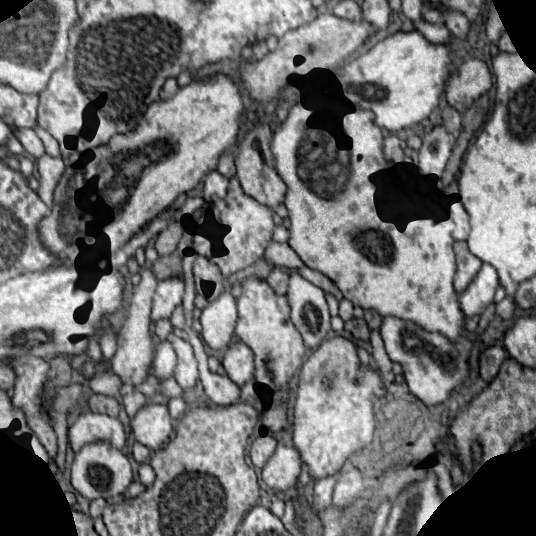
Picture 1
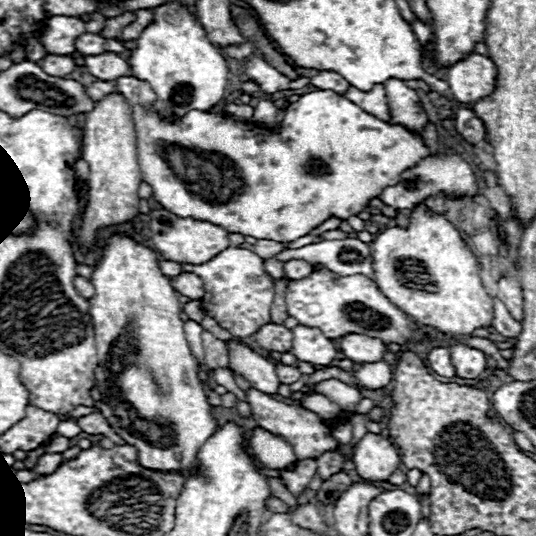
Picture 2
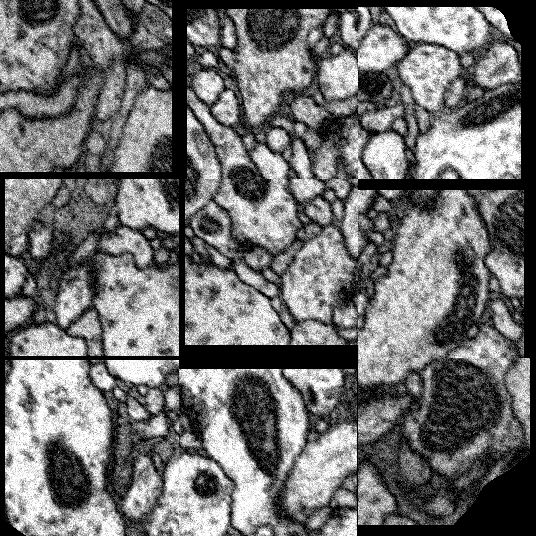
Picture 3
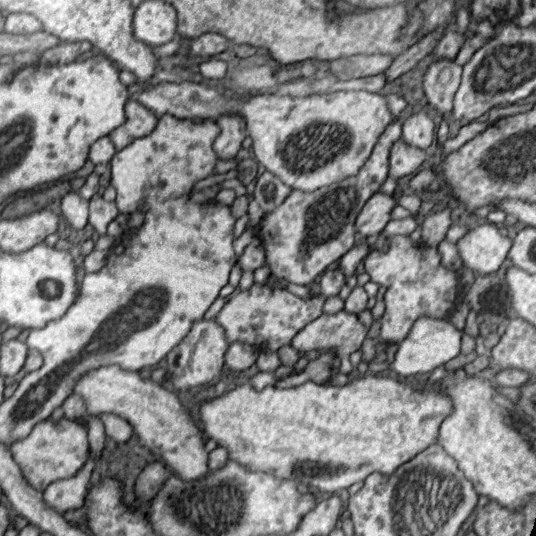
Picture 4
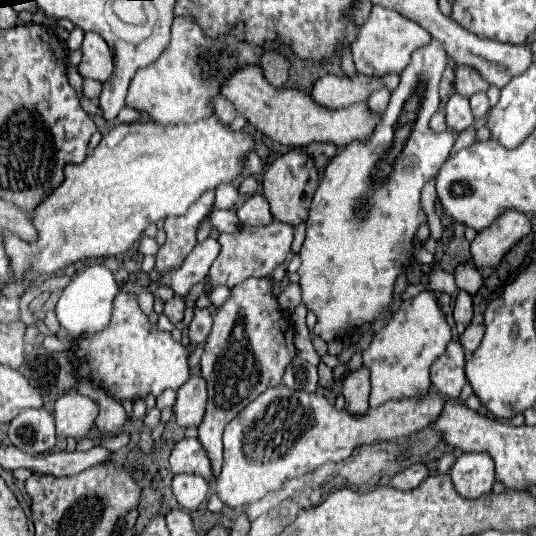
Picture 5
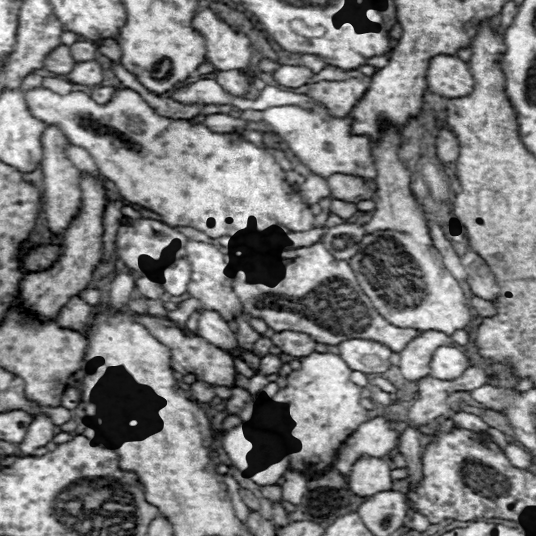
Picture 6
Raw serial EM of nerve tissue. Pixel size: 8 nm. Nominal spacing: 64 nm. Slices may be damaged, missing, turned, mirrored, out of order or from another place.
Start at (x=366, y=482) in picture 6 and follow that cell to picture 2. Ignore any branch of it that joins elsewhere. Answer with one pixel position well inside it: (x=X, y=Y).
(x=376, y=460)

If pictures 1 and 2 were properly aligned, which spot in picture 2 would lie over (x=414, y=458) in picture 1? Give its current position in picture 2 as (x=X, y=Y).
(x=520, y=232)

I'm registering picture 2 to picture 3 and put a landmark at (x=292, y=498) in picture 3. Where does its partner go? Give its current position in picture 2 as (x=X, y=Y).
(x=114, y=137)

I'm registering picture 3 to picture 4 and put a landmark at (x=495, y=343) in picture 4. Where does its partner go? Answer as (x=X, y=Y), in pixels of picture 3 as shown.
(x=412, y=96)

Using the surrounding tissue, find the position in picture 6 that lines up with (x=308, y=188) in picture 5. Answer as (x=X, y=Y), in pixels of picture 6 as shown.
(x=152, y=226)

